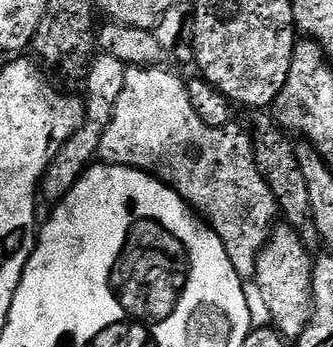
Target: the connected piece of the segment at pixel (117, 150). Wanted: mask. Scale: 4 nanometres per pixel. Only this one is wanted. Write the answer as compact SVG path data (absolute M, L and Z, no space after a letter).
M129 67L124 70L125 81L122 80L120 82L119 103L115 103L115 111L111 115L111 123L107 123L107 127L103 133L103 139L99 143L97 156L106 165L122 165L123 167L132 167L132 169L142 169L145 173L152 173L158 181L171 186L189 204L190 209L196 211L208 224L213 226L214 231L219 235L219 239L227 251L227 259L231 259L231 267L235 267L237 274L243 279L252 278L257 268L257 256L260 255L261 248L268 241L269 234L279 217L277 200L271 195L271 187L267 187L267 183L257 166L257 156L253 153L254 138L250 134L248 137L237 126L237 123L230 123L224 129L207 127L207 123L203 123L203 119L199 119L199 115L195 115L195 107L191 107L191 99L187 95L186 82L184 80L180 81L171 70L165 68Z

